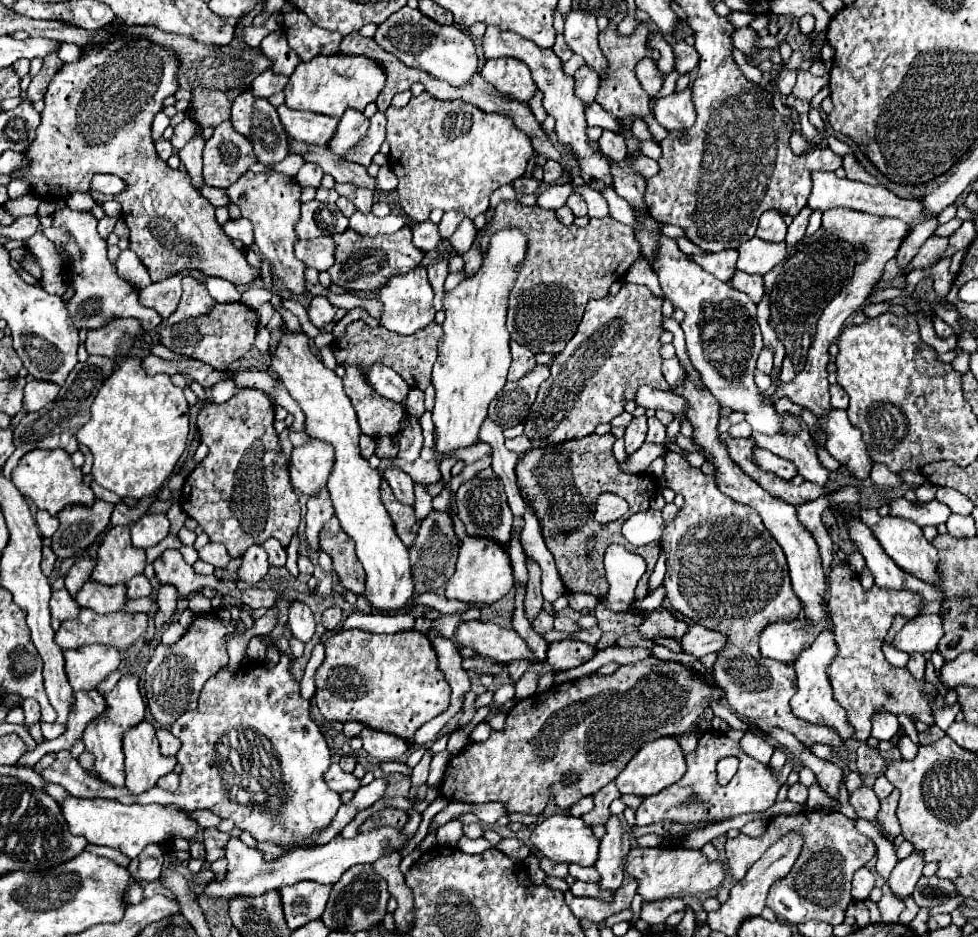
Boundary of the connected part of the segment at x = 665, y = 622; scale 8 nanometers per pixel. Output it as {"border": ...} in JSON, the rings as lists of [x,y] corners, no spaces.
{"border":[[[663,607],[657,608],[655,611],[643,611],[643,623],[639,626],[639,633],[653,641],[655,636],[663,635],[663,637],[671,637],[671,639],[681,639],[689,625],[685,621],[679,621],[675,615]]]}

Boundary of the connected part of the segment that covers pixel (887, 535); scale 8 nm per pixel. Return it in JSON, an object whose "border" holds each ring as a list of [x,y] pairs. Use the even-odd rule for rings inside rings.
{"border":[[[867,507],[861,509],[859,519],[873,531],[873,535],[877,537],[877,541],[879,541],[881,547],[885,549],[885,553],[887,553],[901,569],[905,569],[907,573],[919,577],[919,579],[925,581],[925,583],[935,583],[935,581],[939,579],[939,575],[937,575],[937,571],[935,571],[935,569],[937,569],[937,559],[939,559],[939,557],[937,557],[937,549],[935,549],[933,543],[929,543],[929,541],[925,539],[921,527],[917,527],[915,523],[911,523],[911,521],[907,521],[907,519],[901,519],[901,517],[891,517],[891,515],[881,517],[881,515],[877,513],[877,509],[867,509]]]}

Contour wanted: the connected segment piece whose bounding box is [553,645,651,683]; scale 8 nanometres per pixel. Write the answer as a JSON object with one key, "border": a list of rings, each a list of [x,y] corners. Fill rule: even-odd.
{"border":[[[617,645],[613,647],[607,647],[603,651],[597,651],[595,657],[579,667],[573,667],[573,669],[567,669],[567,671],[553,671],[553,681],[555,683],[563,683],[567,679],[579,679],[579,677],[585,677],[585,675],[591,675],[595,673],[599,667],[607,665],[607,663],[635,663],[639,659],[645,659],[649,657],[651,653],[643,647],[633,647],[633,649],[621,649]]]}

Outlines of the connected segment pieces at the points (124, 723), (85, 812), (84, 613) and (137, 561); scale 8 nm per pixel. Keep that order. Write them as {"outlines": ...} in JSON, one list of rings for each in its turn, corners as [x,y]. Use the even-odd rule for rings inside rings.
{"outlines":[[[[123,675],[119,683],[113,687],[111,693],[105,693],[107,711],[103,717],[91,721],[83,733],[85,751],[95,755],[95,773],[103,783],[109,783],[113,787],[125,785],[125,769],[123,769],[123,733],[137,727],[145,719],[145,703],[139,693],[139,677],[135,675]]],[[[69,797],[61,803],[63,815],[69,823],[71,833],[87,837],[89,843],[95,845],[107,845],[113,847],[131,859],[137,859],[139,853],[147,845],[163,845],[167,843],[165,839],[173,837],[183,837],[187,841],[193,841],[197,835],[197,821],[189,815],[189,811],[179,809],[177,805],[123,805],[119,801],[111,799],[79,799],[79,797]]],[[[81,607],[79,615],[75,619],[63,621],[59,631],[55,633],[55,643],[63,649],[77,649],[83,645],[93,645],[93,643],[103,643],[103,645],[111,645],[119,651],[127,649],[129,645],[133,645],[149,627],[149,615],[147,613],[127,613],[127,611],[119,611],[119,613],[107,613],[107,615],[99,615],[87,607]]],[[[113,527],[105,541],[99,545],[99,551],[97,551],[97,565],[91,573],[91,579],[97,581],[97,583],[103,583],[103,585],[117,585],[117,583],[127,583],[129,579],[133,579],[135,575],[143,573],[145,569],[145,551],[143,549],[135,549],[131,545],[131,537],[129,537],[129,527]]]]}

